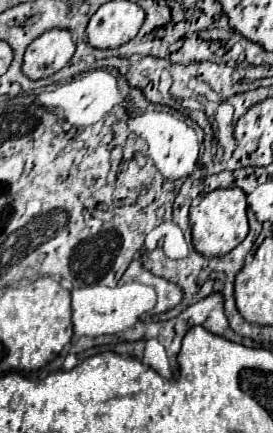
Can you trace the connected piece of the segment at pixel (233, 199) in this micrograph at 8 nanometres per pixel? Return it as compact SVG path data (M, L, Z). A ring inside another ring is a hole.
M239 187L231 189L215 189L207 193L199 205L191 207L191 233L193 233L193 245L203 255L225 255L231 249L235 249L249 233L247 223L247 201L245 191Z

